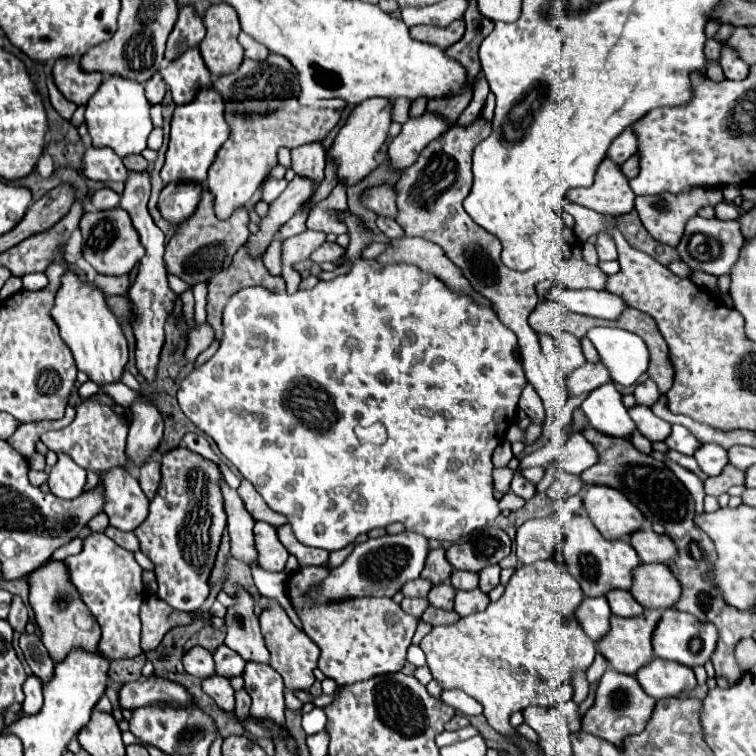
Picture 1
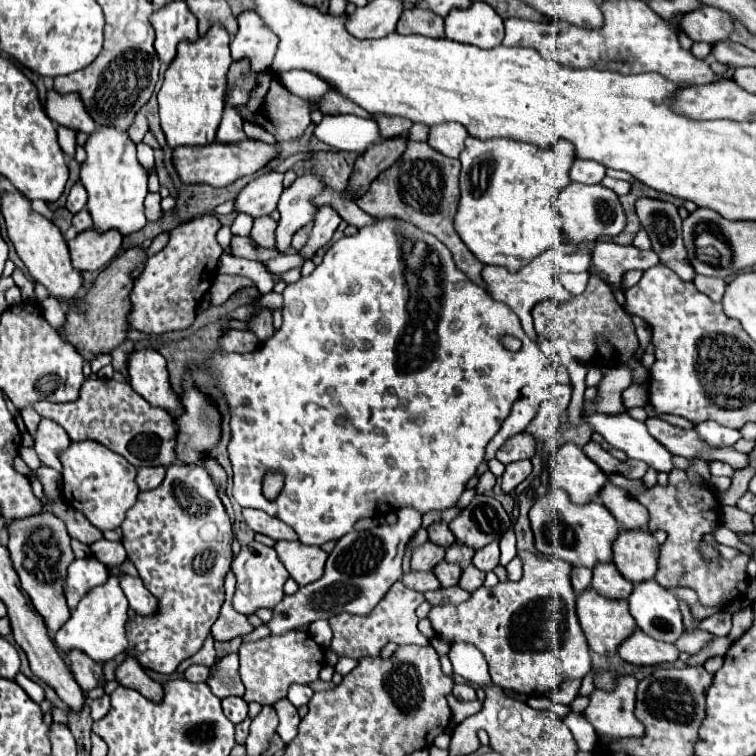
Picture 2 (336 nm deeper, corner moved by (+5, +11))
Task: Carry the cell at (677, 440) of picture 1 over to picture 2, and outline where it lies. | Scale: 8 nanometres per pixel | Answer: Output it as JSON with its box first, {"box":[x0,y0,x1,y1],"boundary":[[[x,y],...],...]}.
{"box":[693,421,741,447],"boundary":[[[715,421],[697,423],[697,425],[693,425],[693,429],[711,447],[727,447],[727,445],[733,445],[737,439],[741,439],[741,433],[737,429],[723,427],[719,423],[715,423]]]}

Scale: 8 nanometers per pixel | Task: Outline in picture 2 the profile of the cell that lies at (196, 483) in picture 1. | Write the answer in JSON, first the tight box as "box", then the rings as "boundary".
{"box":[121,461,233,675],"boundary":[[[177,461],[167,467],[167,475],[159,487],[141,491],[137,495],[137,501],[127,511],[121,529],[123,529],[123,547],[127,551],[127,559],[133,561],[145,587],[159,599],[159,611],[153,617],[149,619],[135,617],[133,621],[127,623],[127,633],[129,633],[127,651],[133,649],[143,667],[169,675],[177,669],[177,665],[183,659],[189,659],[201,649],[207,633],[211,631],[211,625],[219,615],[219,609],[225,601],[223,579],[233,559],[231,553],[233,527],[209,473],[201,465],[183,465]]]}

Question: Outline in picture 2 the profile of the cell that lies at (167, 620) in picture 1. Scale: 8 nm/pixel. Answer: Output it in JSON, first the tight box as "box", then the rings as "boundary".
{"box":[233,541,289,615],"boundary":[[[251,541],[249,545],[241,547],[239,555],[233,561],[233,571],[237,575],[237,589],[233,595],[233,609],[249,615],[259,607],[269,607],[273,609],[273,605],[277,605],[277,601],[281,601],[283,597],[283,585],[289,579],[289,573],[285,569],[285,565],[281,563],[281,559],[277,557],[273,547],[267,547],[259,541]]]}

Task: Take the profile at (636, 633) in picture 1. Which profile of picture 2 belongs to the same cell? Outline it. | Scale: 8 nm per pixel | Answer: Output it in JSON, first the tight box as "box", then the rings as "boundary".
{"box":[577,587,635,655],"boundary":[[[591,587],[577,595],[577,617],[579,617],[579,623],[581,623],[581,629],[587,637],[587,643],[591,647],[591,651],[599,653],[599,655],[615,655],[619,645],[629,637],[629,633],[635,631],[635,619],[631,617],[629,613],[629,605],[627,601],[623,599],[607,599],[607,597],[601,597],[599,593],[595,593]]]}

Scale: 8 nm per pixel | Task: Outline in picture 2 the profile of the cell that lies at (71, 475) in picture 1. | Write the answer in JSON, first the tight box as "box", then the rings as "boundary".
{"box":[35,419,71,473],"boundary":[[[41,419],[39,429],[35,433],[35,451],[43,465],[61,473],[63,465],[61,465],[59,453],[65,451],[69,445],[71,445],[71,439],[61,425],[49,419]]]}

